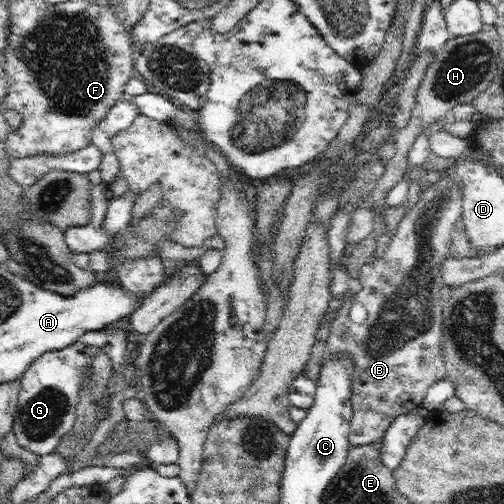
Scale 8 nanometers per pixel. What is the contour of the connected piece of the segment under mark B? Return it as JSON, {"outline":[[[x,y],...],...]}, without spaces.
{"outline":[[[444,168],[440,176],[433,179],[432,186],[428,186],[426,190],[422,191],[419,196],[419,201],[403,216],[398,223],[396,232],[394,232],[391,238],[388,248],[386,248],[382,257],[371,260],[369,263],[364,264],[359,269],[359,281],[362,288],[359,293],[356,293],[352,298],[348,299],[343,306],[337,310],[334,320],[331,323],[331,332],[328,336],[328,340],[325,342],[315,342],[315,346],[311,350],[310,360],[303,371],[308,379],[314,383],[317,382],[320,377],[322,361],[326,361],[331,357],[338,357],[338,354],[343,354],[346,359],[350,357],[352,363],[354,363],[354,378],[352,378],[350,402],[352,403],[353,415],[350,422],[349,431],[349,447],[356,447],[361,445],[368,445],[380,441],[384,434],[388,431],[389,426],[398,418],[401,414],[408,414],[411,410],[420,407],[423,404],[423,400],[430,389],[432,384],[439,382],[446,377],[447,371],[445,368],[444,359],[442,359],[442,336],[443,336],[443,306],[445,304],[442,296],[441,289],[445,285],[441,275],[441,268],[443,260],[449,256],[449,246],[451,243],[451,236],[453,230],[462,221],[461,212],[463,209],[463,189],[462,184],[453,182],[451,176],[449,176],[449,170]]]}

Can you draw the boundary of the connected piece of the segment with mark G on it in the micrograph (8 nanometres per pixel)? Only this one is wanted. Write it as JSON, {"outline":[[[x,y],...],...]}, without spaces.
{"outline":[[[79,341],[62,350],[41,354],[32,362],[21,377],[20,394],[12,424],[12,432],[20,447],[39,456],[52,454],[62,438],[73,430],[80,383],[85,369],[93,364],[97,351],[95,348],[84,347]]]}

